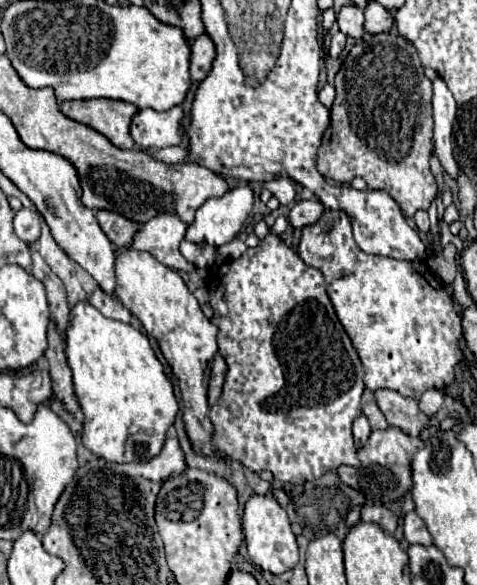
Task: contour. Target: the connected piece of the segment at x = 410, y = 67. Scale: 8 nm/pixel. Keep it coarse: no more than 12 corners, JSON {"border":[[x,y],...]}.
{"border":[[397,33],[335,77],[317,151],[405,217],[437,197],[431,81]]}

